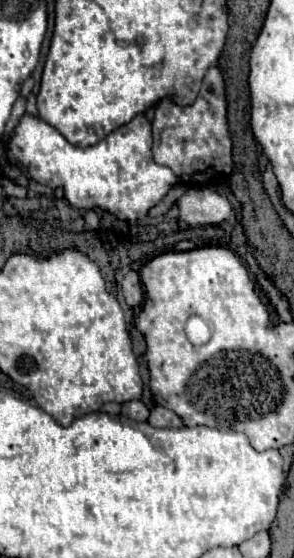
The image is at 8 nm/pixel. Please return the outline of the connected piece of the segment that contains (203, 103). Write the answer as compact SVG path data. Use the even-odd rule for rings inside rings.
M209 67L193 105L179 107L169 99L159 101L153 117L153 159L169 167L181 183L195 181L201 185L213 177L233 173L225 81L219 67Z

